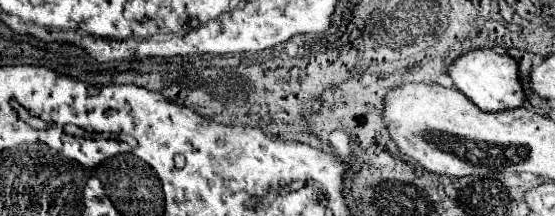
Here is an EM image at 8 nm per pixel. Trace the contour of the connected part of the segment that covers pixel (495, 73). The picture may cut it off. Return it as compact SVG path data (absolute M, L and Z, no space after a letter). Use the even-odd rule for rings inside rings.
M474 48L462 56L458 56L454 62L446 66L446 76L452 78L454 86L462 90L462 94L472 100L480 110L508 110L508 108L518 108L524 104L524 92L518 80L518 64L514 58L508 54L498 54L492 48Z

